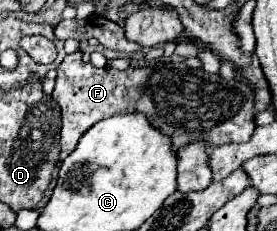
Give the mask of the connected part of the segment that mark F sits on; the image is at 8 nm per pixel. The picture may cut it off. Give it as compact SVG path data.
M81 51L67 55L57 67L57 79L53 89L53 99L61 107L61 153L59 159L67 157L77 145L77 139L97 121L117 115L117 113L133 113L141 111L149 117L151 125L161 129L173 139L173 149L179 149L191 141L207 141L209 145L225 145L225 143L243 143L249 141L255 131L255 93L245 81L225 81L219 75L211 75L203 69L191 69L183 61L177 63L159 63L155 67L127 67L125 71L103 67L97 69L91 61L81 61Z

